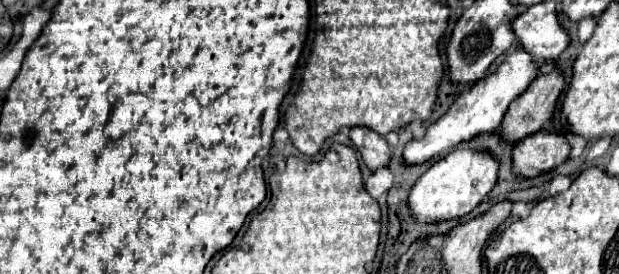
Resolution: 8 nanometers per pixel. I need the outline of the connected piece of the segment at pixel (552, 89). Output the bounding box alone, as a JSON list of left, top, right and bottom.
[500,68,564,144]

